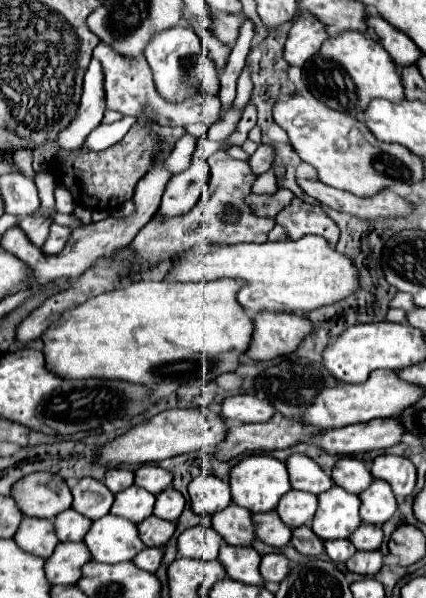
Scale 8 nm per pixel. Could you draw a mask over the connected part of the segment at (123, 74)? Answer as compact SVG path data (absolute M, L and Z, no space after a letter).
M100 42L96 48L94 48L94 58L98 58L102 62L102 68L104 68L104 90L106 90L106 104L110 110L118 110L120 114L126 114L126 116L140 116L146 108L148 108L148 116L160 124L160 118L162 118L162 110L166 114L168 110L168 120L174 116L174 108L168 100L164 100L158 90L154 90L154 80L152 80L152 70L146 62L144 56L136 56L136 58L126 58L122 54L118 54L116 50L112 50L110 46L106 46L104 42Z

